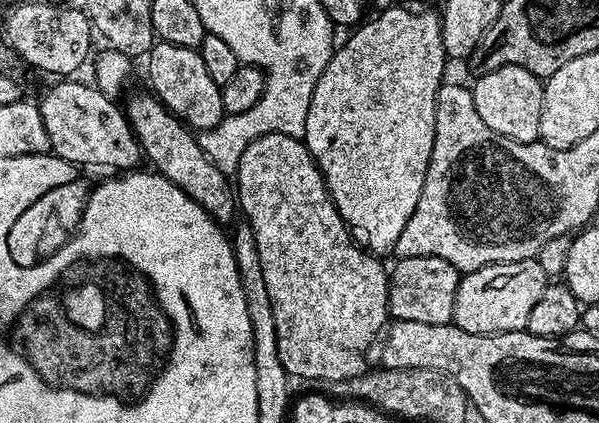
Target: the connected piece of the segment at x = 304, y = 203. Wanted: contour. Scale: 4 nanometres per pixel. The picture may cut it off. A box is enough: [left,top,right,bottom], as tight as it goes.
[233,134,389,380]

